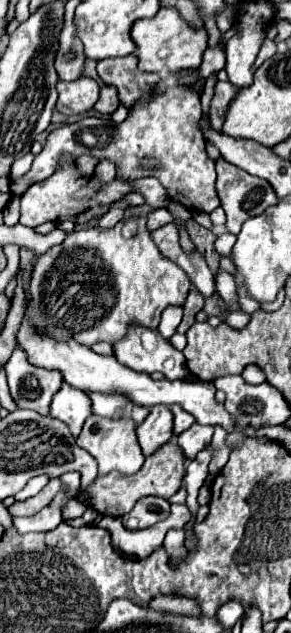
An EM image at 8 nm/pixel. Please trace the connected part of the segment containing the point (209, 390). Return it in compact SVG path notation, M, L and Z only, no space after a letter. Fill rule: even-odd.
M23 319L21 329L17 333L17 341L19 345L25 349L29 361L33 365L45 367L45 369L59 369L63 373L63 379L81 389L81 391L95 391L95 393L117 393L117 395L125 395L129 397L135 405L145 405L145 407L153 407L153 405L181 405L185 411L189 411L197 423L201 425L221 425L225 431L233 431L233 417L223 409L223 405L215 403L215 387L209 381L169 381L169 379L161 379L155 381L145 373L137 373L133 369L127 369L125 365L121 365L115 357L103 357L97 355L93 349L79 345L75 341L55 341L49 337L41 337L33 325Z

